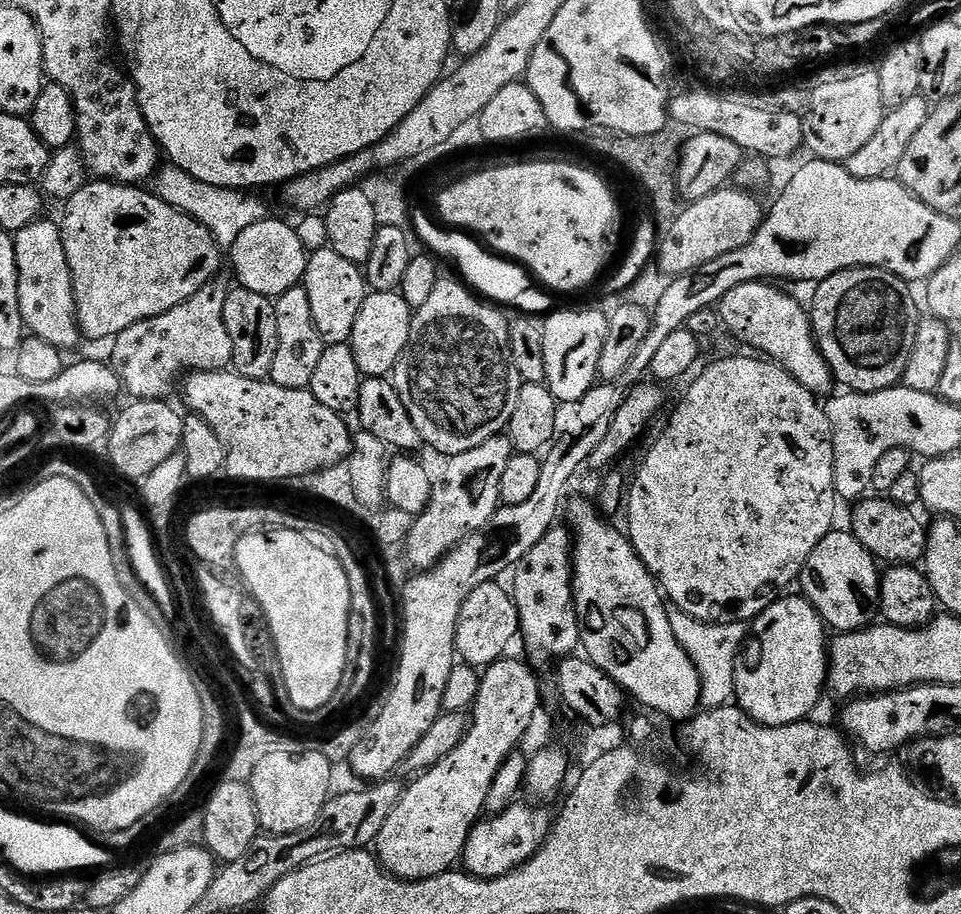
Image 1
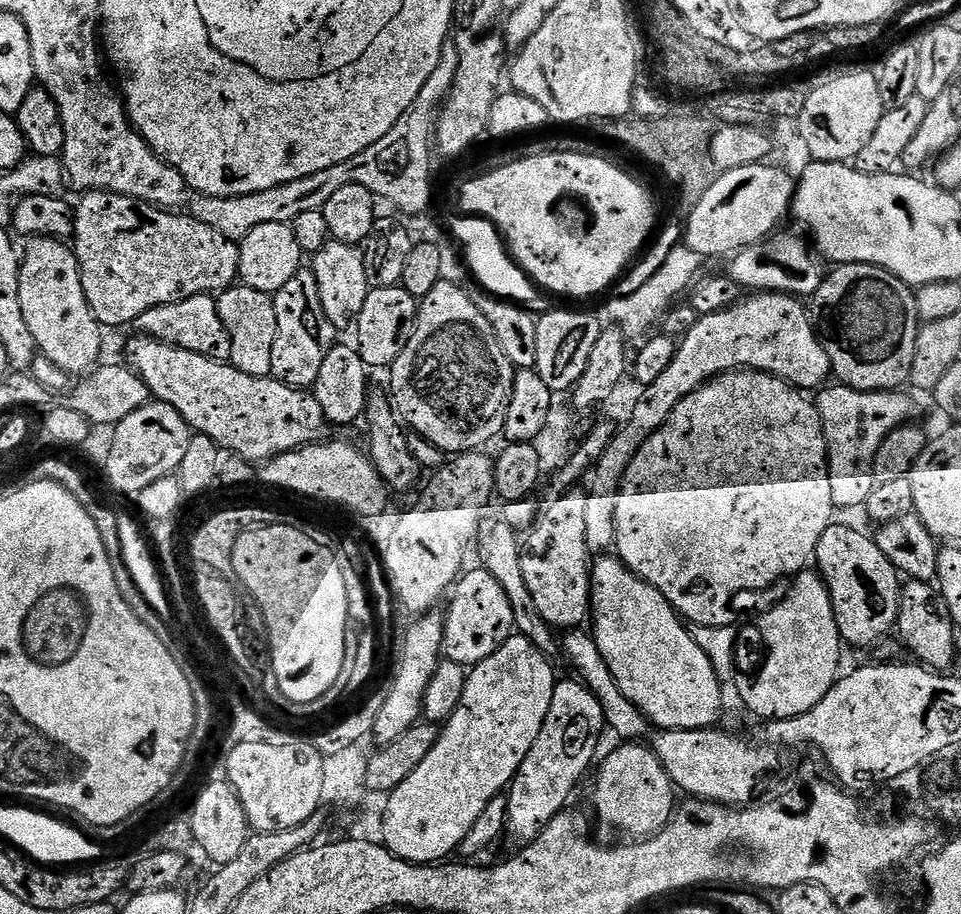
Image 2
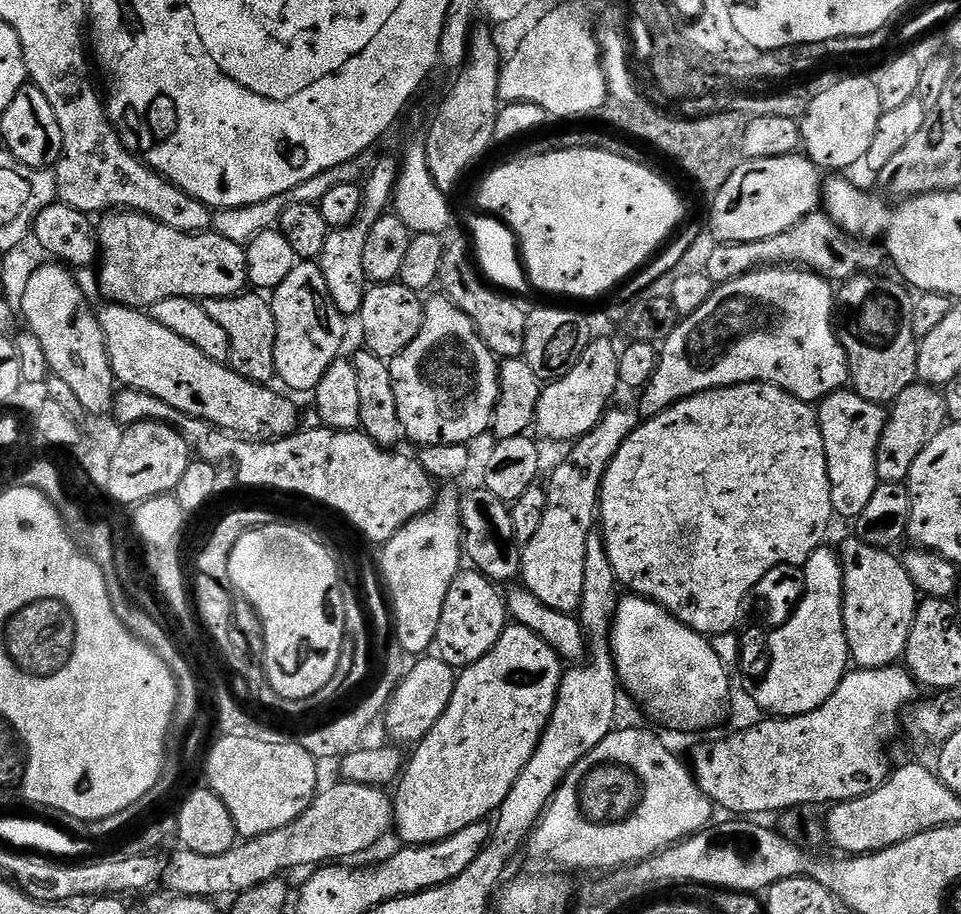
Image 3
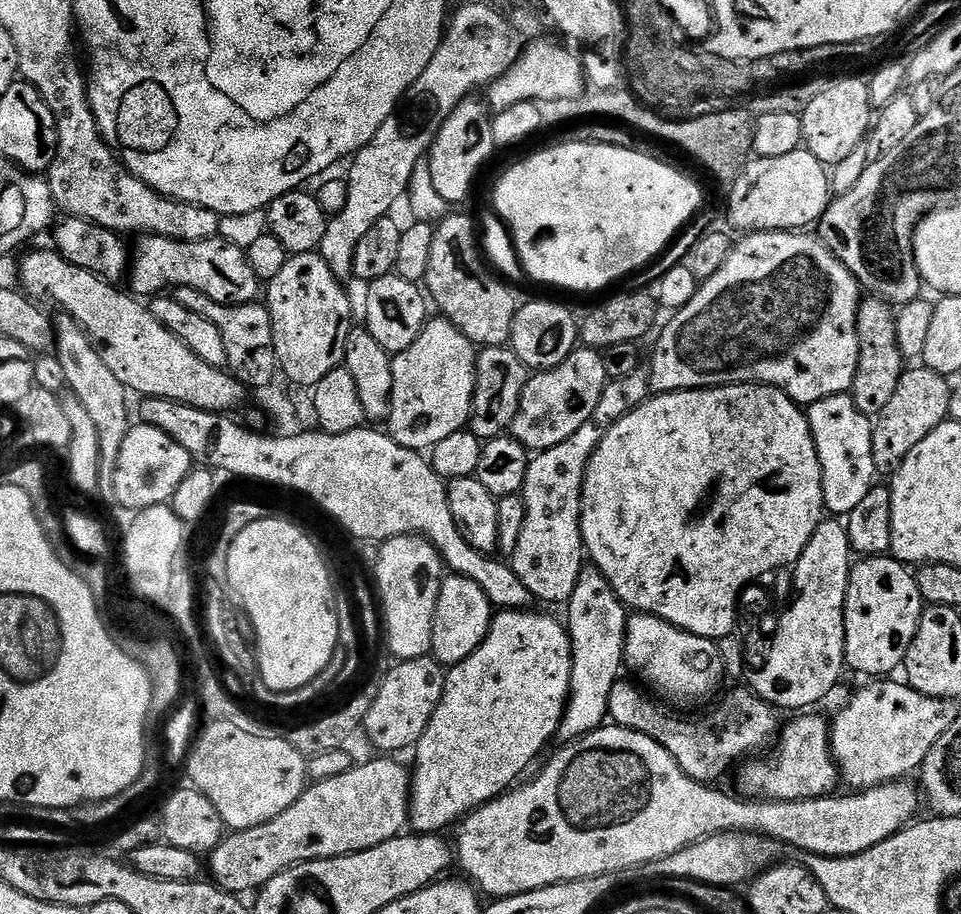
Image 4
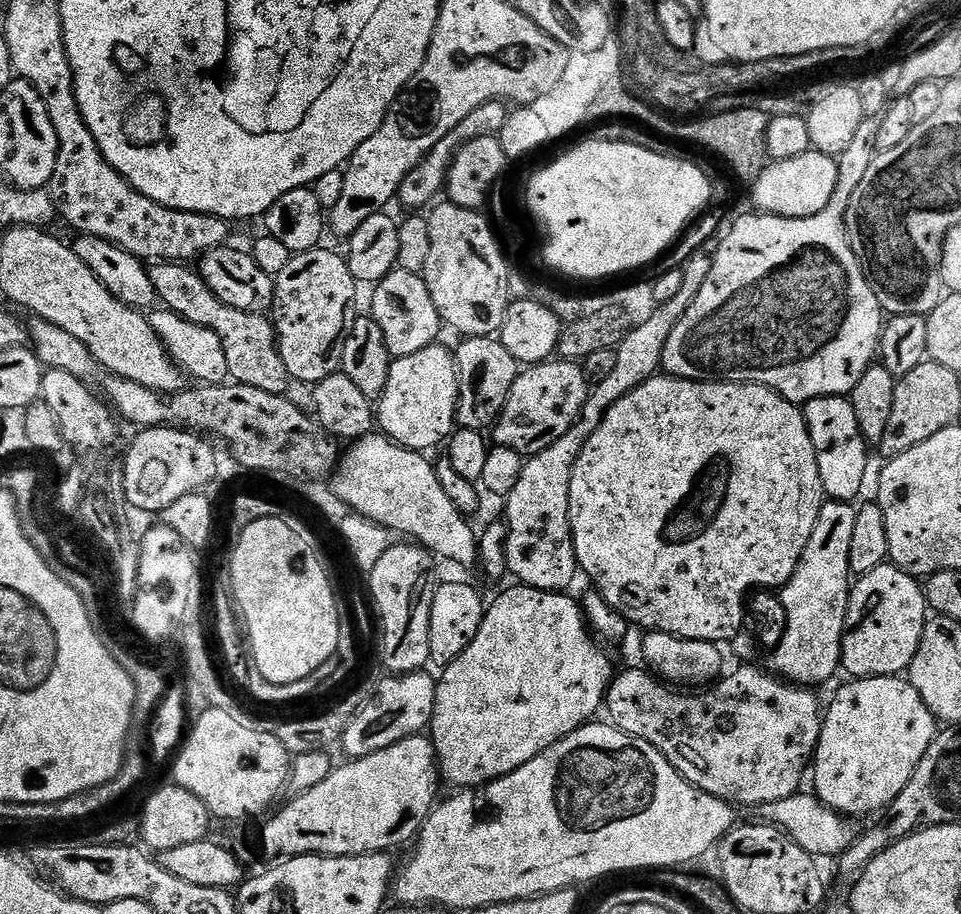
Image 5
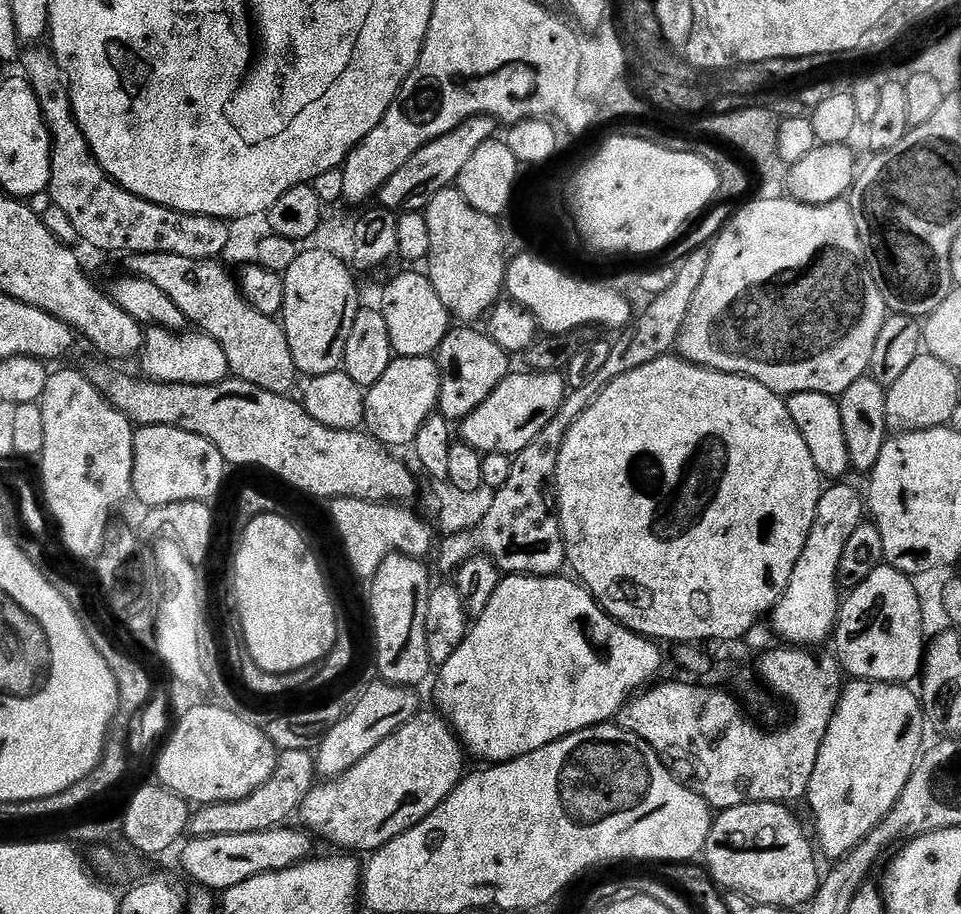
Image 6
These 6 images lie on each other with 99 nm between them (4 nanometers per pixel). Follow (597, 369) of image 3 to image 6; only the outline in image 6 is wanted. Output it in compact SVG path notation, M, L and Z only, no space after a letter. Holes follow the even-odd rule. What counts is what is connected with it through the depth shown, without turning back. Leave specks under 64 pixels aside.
M509 371L508 377L502 382L498 382L498 390L474 410L466 419L459 421L458 436L463 443L472 447L475 452L487 454L502 454L503 456L514 457L558 414L566 395L566 380L559 371L555 372L524 372Z

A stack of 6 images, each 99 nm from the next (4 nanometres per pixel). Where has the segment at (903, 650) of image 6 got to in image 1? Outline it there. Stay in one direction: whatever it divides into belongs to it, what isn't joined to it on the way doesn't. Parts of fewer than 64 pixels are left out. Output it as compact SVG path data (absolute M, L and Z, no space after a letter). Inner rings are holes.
M833 530L810 554L800 571L799 591L814 606L821 620L833 633L859 632L877 619L880 607L881 569L878 561L866 551L851 531Z

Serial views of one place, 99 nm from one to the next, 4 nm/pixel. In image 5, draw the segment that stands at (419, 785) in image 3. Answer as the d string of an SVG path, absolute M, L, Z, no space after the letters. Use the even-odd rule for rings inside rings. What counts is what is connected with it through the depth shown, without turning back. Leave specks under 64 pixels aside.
M515 586L508 588L496 601L487 605L484 621L478 630L478 638L466 646L466 650L454 662L450 662L443 669L444 673L439 673L436 685L436 701L434 702L434 714L430 725L430 739L432 745L436 747L436 762L439 775L448 784L453 784L456 790L475 790L489 784L491 780L502 778L518 766L526 766L538 754L542 754L550 746L554 746L562 738L566 738L574 730L578 730L584 724L593 719L596 711L601 711L608 695L608 686L612 683L614 667L612 660L599 648L601 645L594 639L593 633L588 627L588 621L584 619L584 609L579 603L576 604L564 592L547 592L537 588L527 586Z

